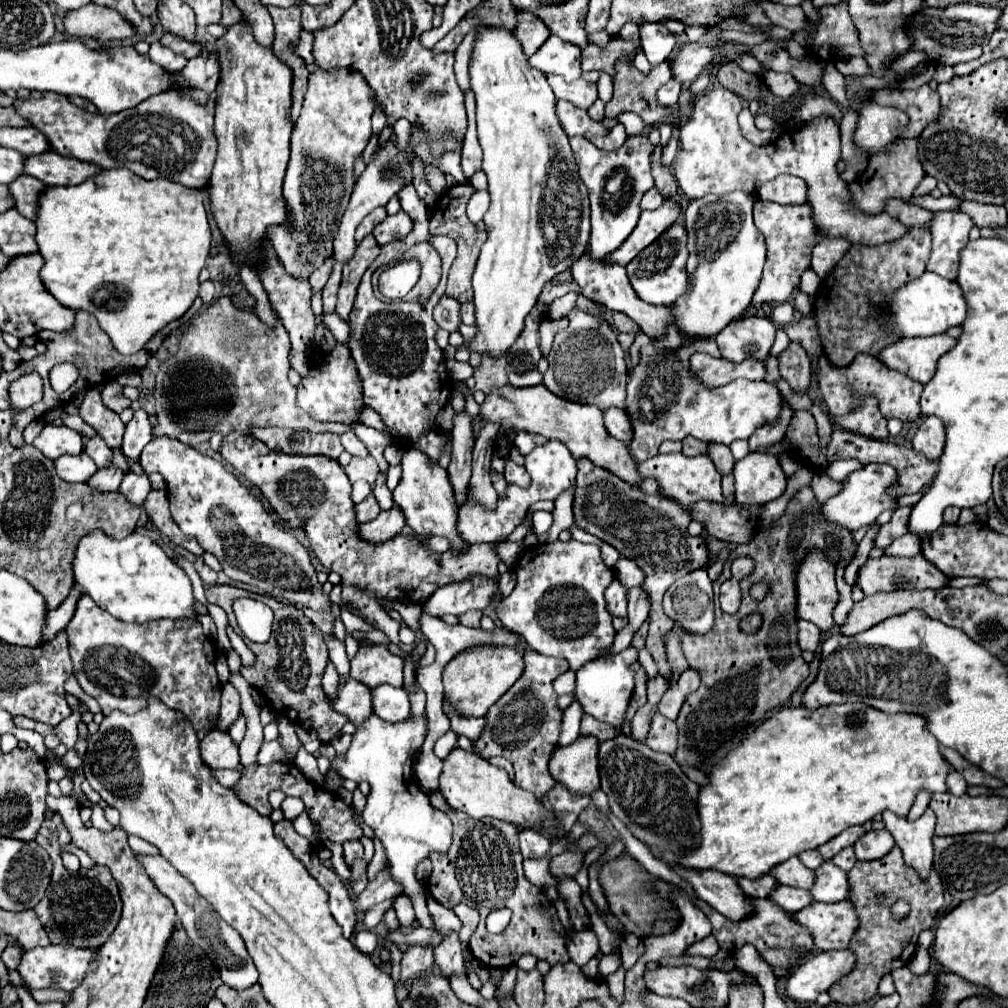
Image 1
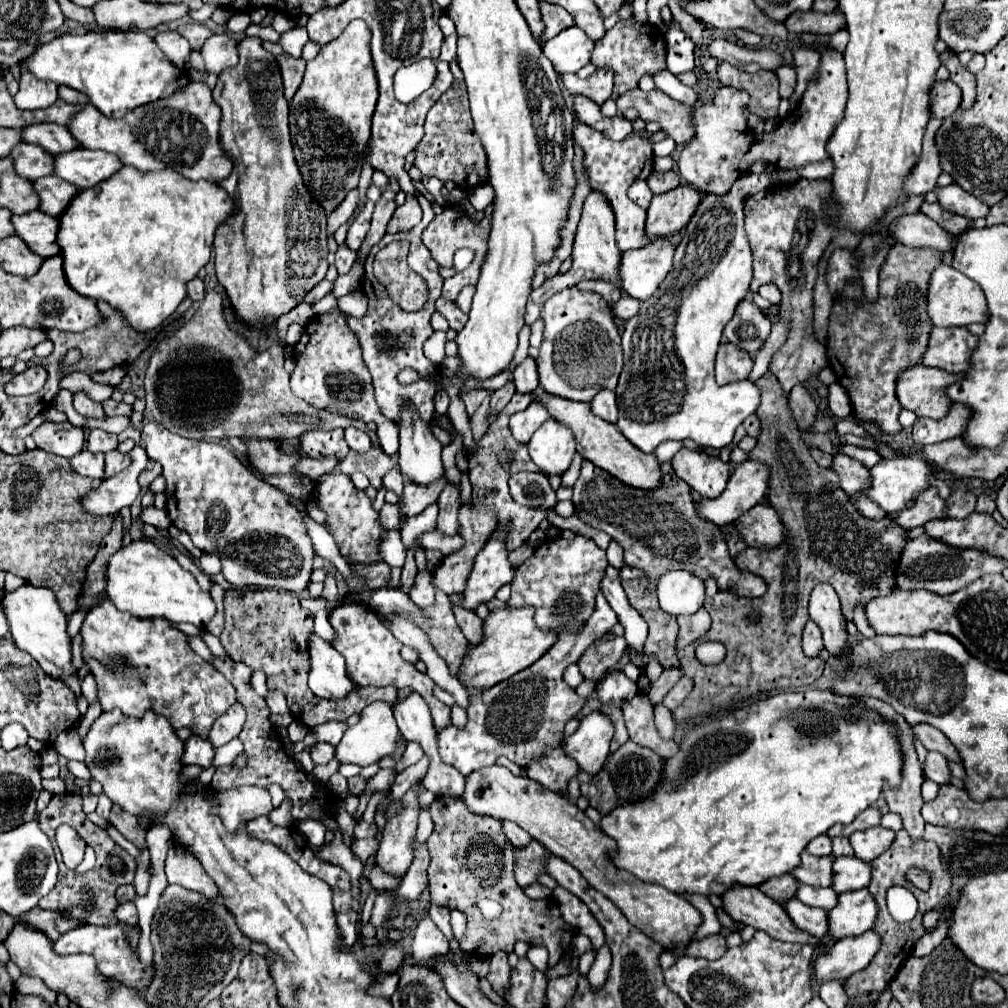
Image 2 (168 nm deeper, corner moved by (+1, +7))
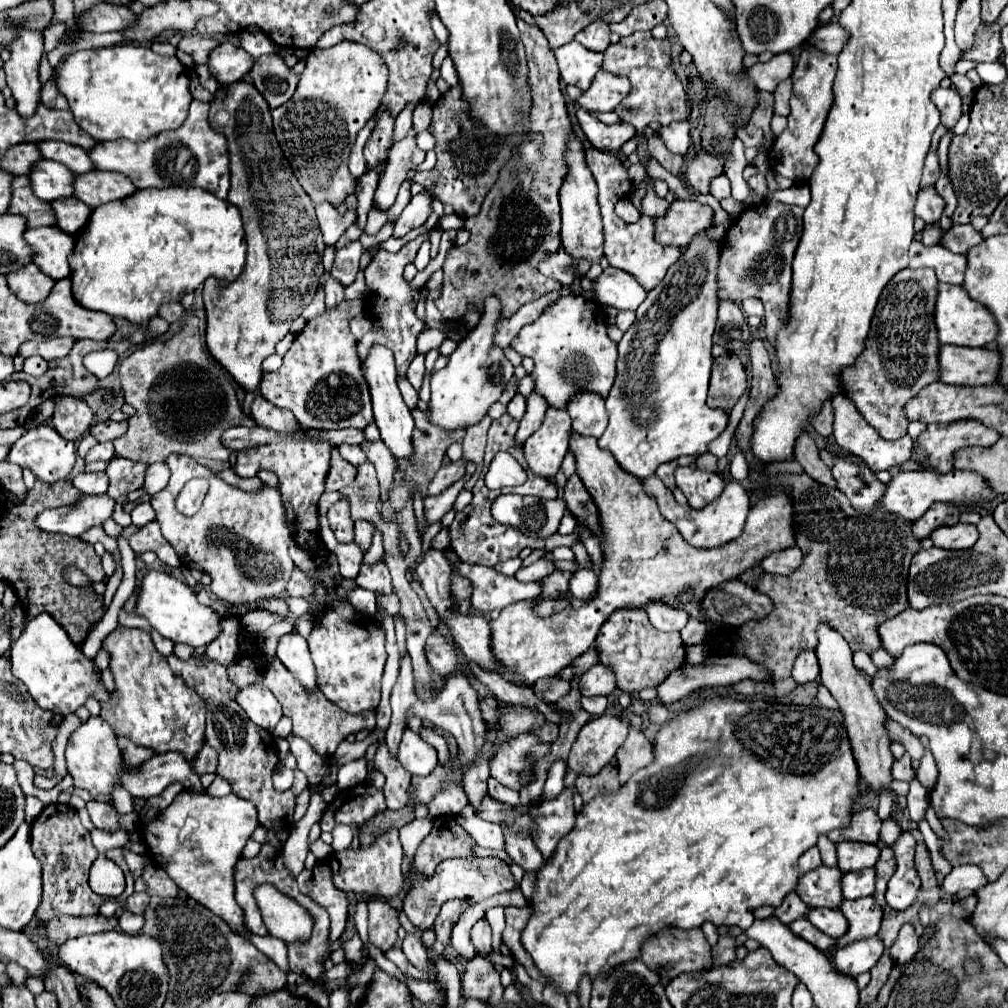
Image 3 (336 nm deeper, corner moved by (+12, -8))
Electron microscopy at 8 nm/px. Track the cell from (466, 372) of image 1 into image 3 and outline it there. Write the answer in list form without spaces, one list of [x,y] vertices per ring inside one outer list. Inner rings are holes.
[[[581,295],[561,297],[553,307],[543,311],[535,323],[523,327],[511,347],[519,355],[535,361],[531,373],[535,379],[535,391],[553,407],[565,409],[575,391],[595,391],[607,397],[615,381],[617,343],[607,335],[605,321],[601,321],[601,307]]]

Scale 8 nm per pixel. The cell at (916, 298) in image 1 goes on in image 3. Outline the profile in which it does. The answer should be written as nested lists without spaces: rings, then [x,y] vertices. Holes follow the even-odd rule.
[[[939,283],[937,307],[935,307],[935,325],[939,331],[939,341],[945,345],[965,345],[965,347],[985,347],[997,337],[997,321],[993,313],[973,301],[961,285]]]

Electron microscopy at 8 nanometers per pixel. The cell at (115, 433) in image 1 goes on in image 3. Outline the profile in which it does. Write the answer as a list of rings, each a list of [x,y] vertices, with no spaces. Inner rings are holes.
[[[55,397],[55,411],[53,411],[53,429],[71,441],[83,437],[91,427],[93,411],[83,399],[75,397]]]

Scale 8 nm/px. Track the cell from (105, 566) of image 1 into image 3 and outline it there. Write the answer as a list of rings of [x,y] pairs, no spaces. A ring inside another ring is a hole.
[[[149,571],[143,577],[135,613],[147,617],[151,627],[157,629],[163,637],[171,639],[173,643],[187,643],[191,647],[203,647],[211,643],[211,639],[217,639],[221,631],[219,615],[211,607],[201,605],[197,601],[197,595],[189,589],[189,585],[163,571]]]

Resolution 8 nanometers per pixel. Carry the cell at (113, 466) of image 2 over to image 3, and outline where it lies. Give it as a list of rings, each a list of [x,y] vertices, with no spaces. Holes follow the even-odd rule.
[[[115,457],[109,461],[105,471],[111,479],[107,495],[113,497],[115,501],[121,501],[127,493],[131,493],[143,485],[147,465],[141,461],[125,459],[125,457]]]

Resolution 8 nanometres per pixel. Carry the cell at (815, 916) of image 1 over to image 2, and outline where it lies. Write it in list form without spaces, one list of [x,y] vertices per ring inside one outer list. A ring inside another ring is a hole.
[[[854,890],[854,892],[842,892],[838,894],[838,904],[828,910],[828,934],[834,940],[846,938],[846,936],[858,936],[872,928],[876,920],[878,906],[870,892]]]

